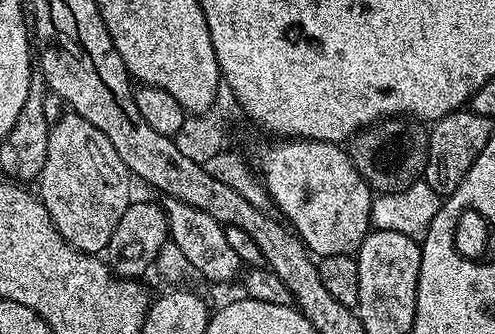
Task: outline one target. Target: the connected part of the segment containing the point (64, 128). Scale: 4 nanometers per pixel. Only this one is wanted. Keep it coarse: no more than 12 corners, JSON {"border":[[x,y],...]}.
{"border":[[68,111],[38,196],[66,243],[103,254],[133,200],[110,139]]}

